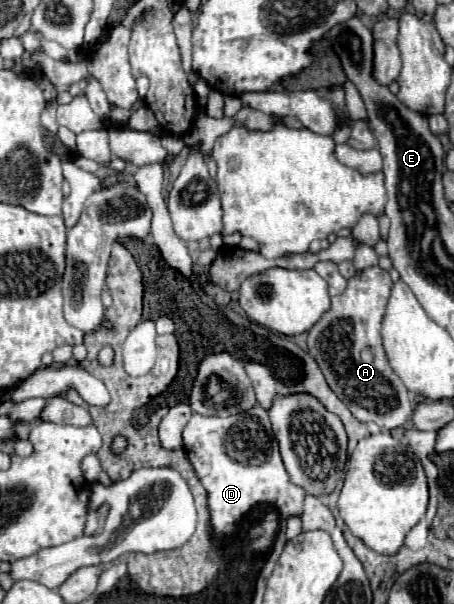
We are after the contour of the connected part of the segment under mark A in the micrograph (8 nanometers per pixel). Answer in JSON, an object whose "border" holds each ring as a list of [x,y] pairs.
{"border":[[[379,266],[365,268],[365,270],[357,272],[349,280],[347,290],[339,296],[333,296],[331,310],[309,330],[309,338],[307,338],[309,352],[317,360],[319,368],[323,370],[331,390],[347,404],[351,414],[367,426],[369,434],[363,438],[371,438],[371,436],[379,436],[379,434],[391,434],[391,430],[399,428],[399,426],[404,428],[402,427],[403,424],[413,416],[413,405],[414,409],[416,406],[411,402],[409,390],[405,388],[405,384],[401,384],[401,378],[389,366],[383,344],[381,344],[381,332],[379,332],[381,330],[381,318],[385,314],[385,306],[387,306],[387,300],[391,294],[391,286],[393,286],[393,280],[391,280],[389,272],[381,270]]]}

